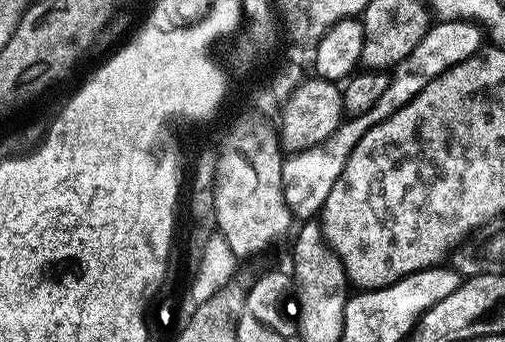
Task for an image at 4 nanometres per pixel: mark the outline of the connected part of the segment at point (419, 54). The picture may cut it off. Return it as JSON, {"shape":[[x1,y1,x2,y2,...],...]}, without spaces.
{"shape":[[435,21,429,32,400,60,398,65,393,67,390,87,368,112,355,114,347,117,341,126,336,128,328,140,320,145,313,146,301,151,297,156,290,156,282,164,282,191,286,194,286,203,299,219,310,220,321,211,322,206,328,200,328,192,332,192,332,184,340,180,340,172,344,172,344,166,348,164,348,158,352,156,352,150,356,144,369,132,371,126,380,124,388,116,392,116,408,100,412,100,436,76,440,76,448,68,460,64,464,60,475,57,483,49,482,43,483,27,475,21]]}

